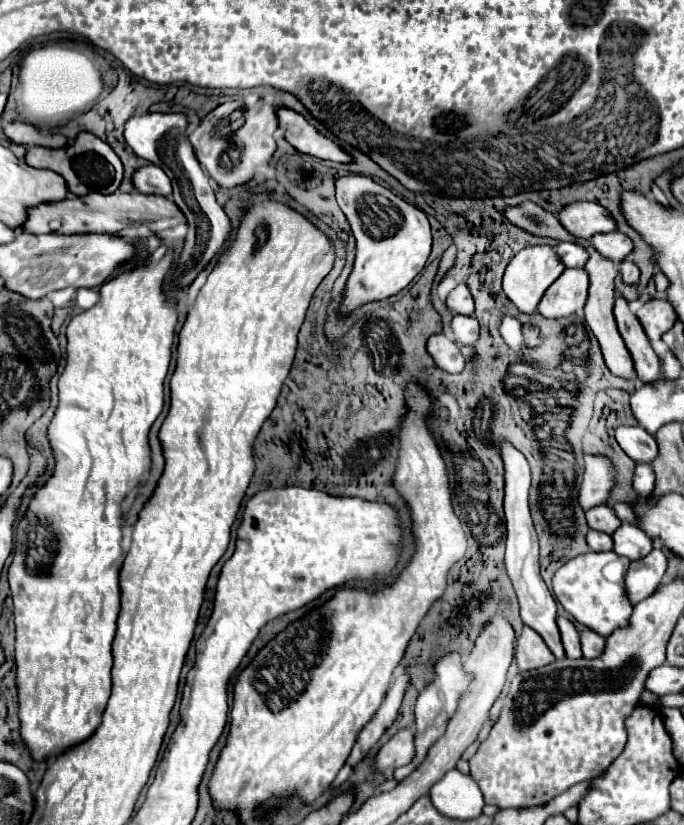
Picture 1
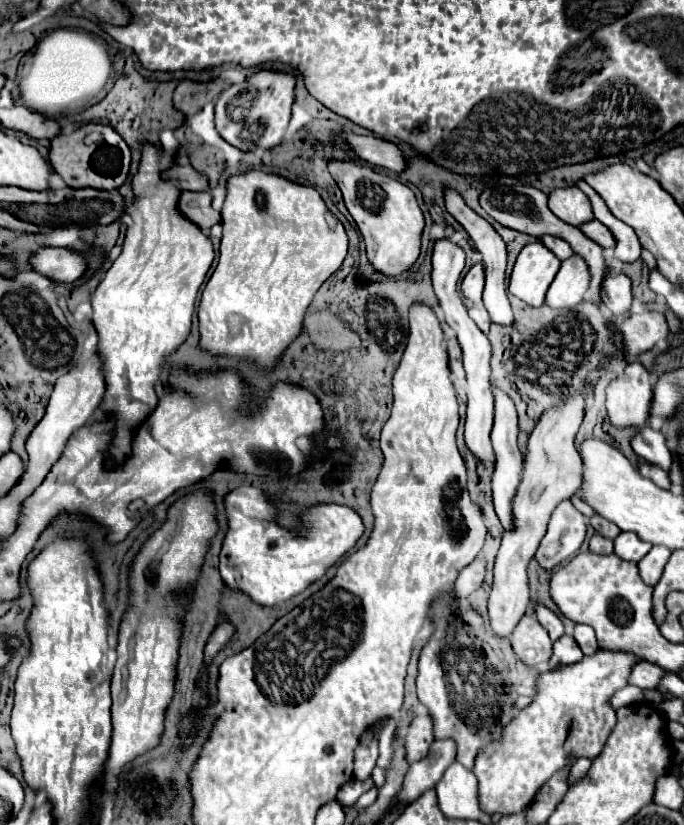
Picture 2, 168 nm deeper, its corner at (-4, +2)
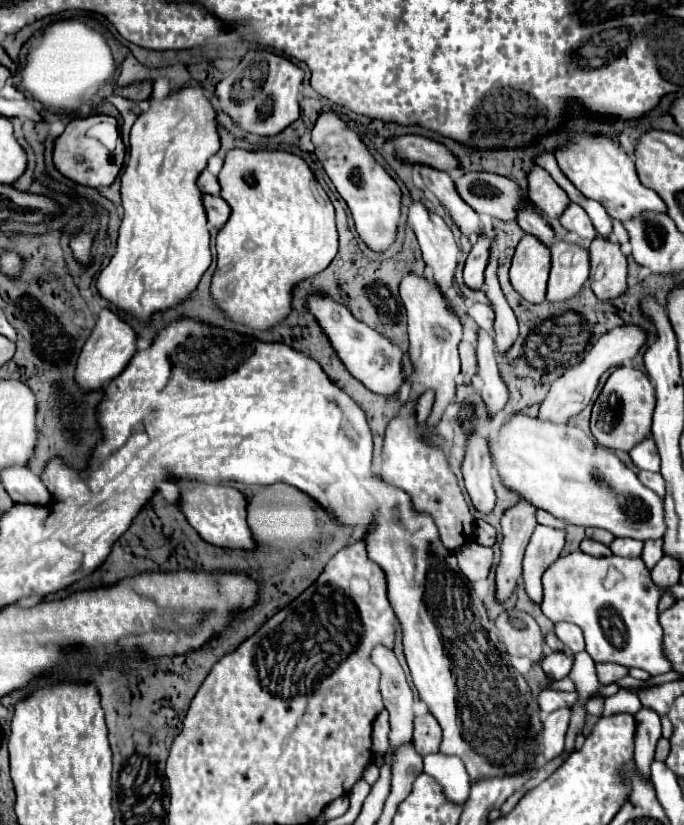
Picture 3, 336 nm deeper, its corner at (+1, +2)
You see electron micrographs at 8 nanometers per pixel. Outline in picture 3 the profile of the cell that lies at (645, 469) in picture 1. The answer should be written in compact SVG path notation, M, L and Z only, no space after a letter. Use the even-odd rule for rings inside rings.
M640 470L638 472L638 478L642 484L646 484L650 490L658 492L658 496L664 496L666 492L666 484L664 484L664 478L660 472L646 472L646 470Z

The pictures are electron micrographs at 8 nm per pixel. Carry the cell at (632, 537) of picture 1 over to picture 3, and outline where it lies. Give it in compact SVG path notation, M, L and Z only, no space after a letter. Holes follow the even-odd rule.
M614 538L610 544L612 554L616 556L626 556L626 558L638 558L642 554L644 542L634 540L634 538Z

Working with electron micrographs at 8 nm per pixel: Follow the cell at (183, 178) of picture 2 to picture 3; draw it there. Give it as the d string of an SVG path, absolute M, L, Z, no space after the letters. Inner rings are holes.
M204 170L200 176L198 176L198 190L204 192L204 194L212 194L212 196L218 196L220 194L220 188L218 188L218 180L214 174L210 174L208 170Z

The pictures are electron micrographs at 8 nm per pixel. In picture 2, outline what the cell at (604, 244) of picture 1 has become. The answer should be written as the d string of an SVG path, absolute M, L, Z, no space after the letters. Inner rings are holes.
M589 220L587 224L581 224L579 230L581 230L587 238L591 238L593 242L597 242L597 244L603 246L603 248L613 248L613 246L615 246L613 234L611 234L603 224L599 224L597 220Z

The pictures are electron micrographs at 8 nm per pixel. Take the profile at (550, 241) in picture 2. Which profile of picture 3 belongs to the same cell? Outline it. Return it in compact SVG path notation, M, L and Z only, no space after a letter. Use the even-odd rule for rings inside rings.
M526 206L518 212L518 226L526 232L536 236L544 246L552 246L554 244L554 230L546 224L546 220L542 218L540 210L534 206Z

